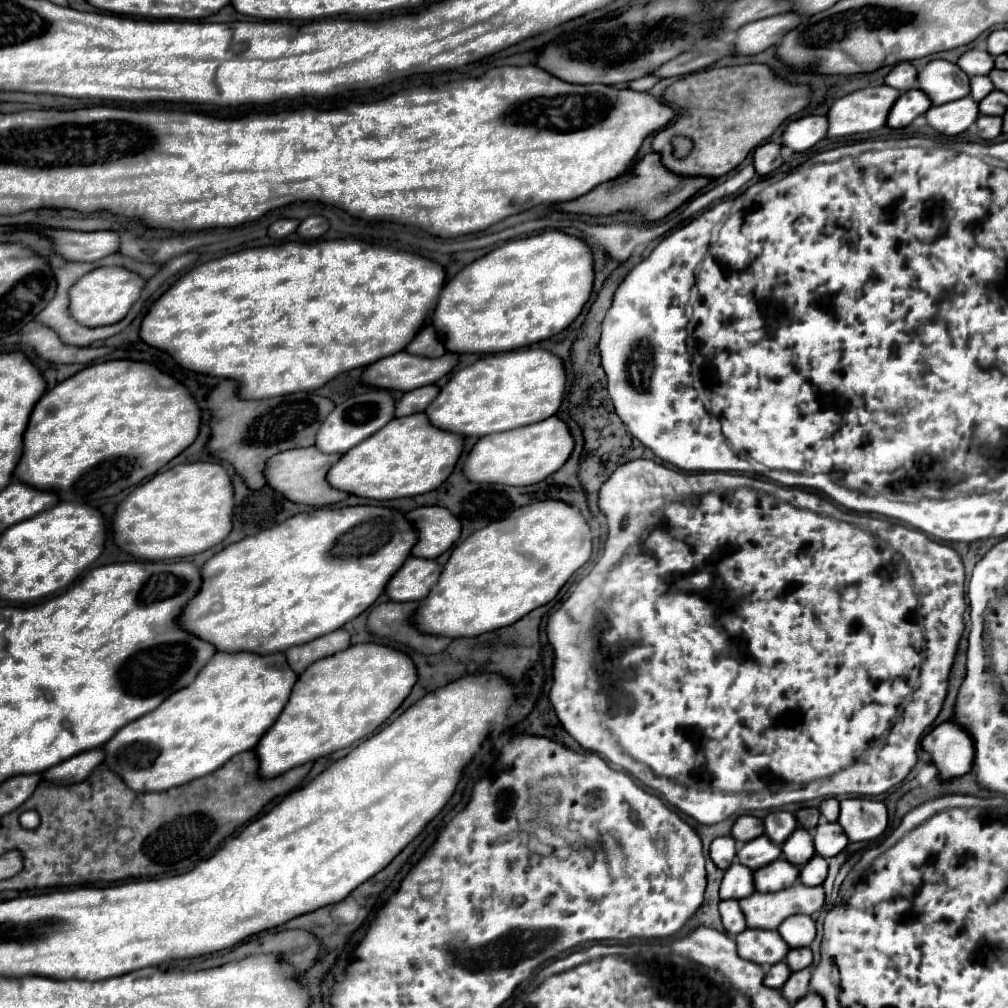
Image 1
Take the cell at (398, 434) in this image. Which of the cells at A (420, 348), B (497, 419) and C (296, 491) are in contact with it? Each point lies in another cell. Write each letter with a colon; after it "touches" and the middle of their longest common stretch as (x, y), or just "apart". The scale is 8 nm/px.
A: apart
B: touches (442, 428)
C: touches (330, 482)

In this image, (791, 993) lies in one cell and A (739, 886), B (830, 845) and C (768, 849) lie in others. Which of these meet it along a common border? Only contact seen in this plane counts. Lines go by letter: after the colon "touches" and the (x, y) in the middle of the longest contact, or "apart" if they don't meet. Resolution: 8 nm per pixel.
A: apart
B: apart
C: apart

